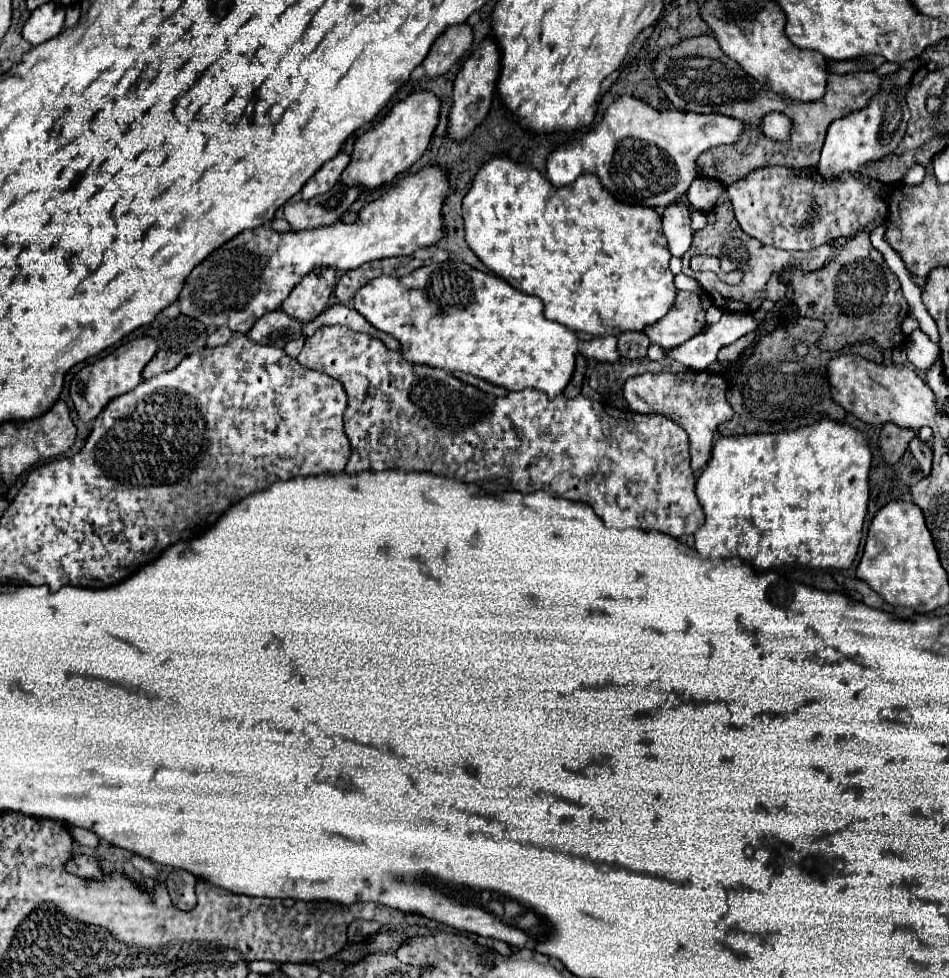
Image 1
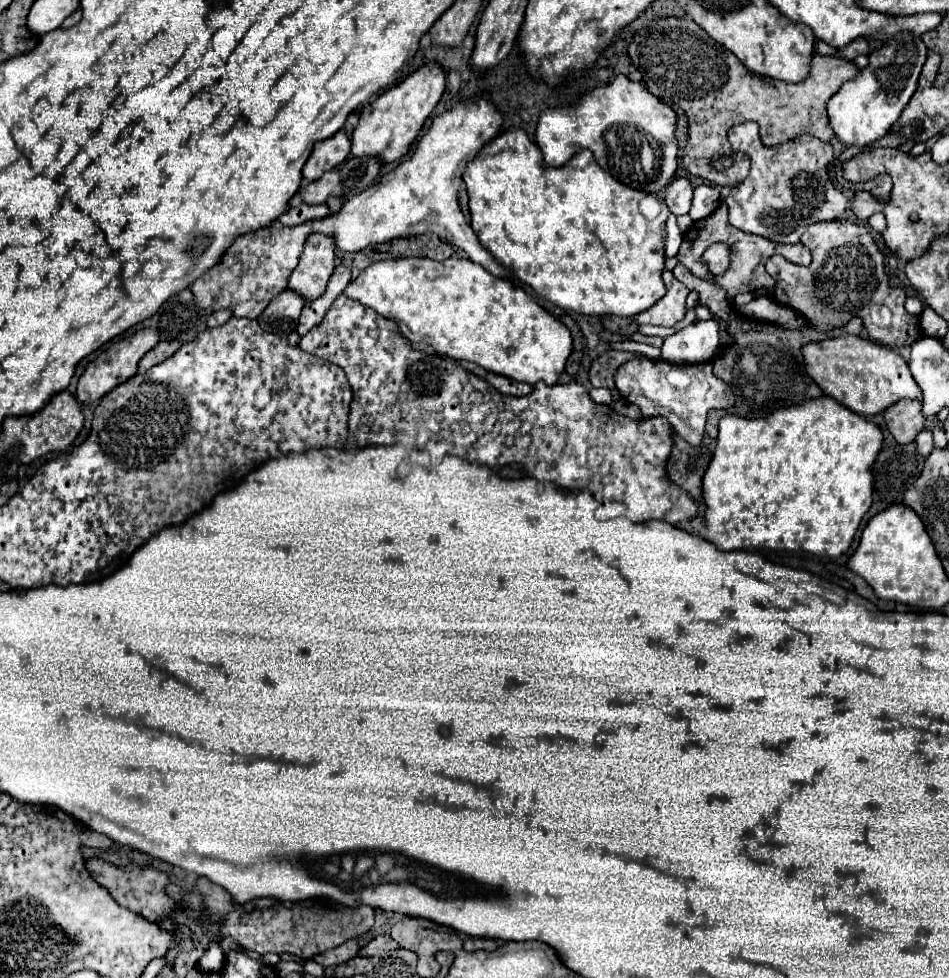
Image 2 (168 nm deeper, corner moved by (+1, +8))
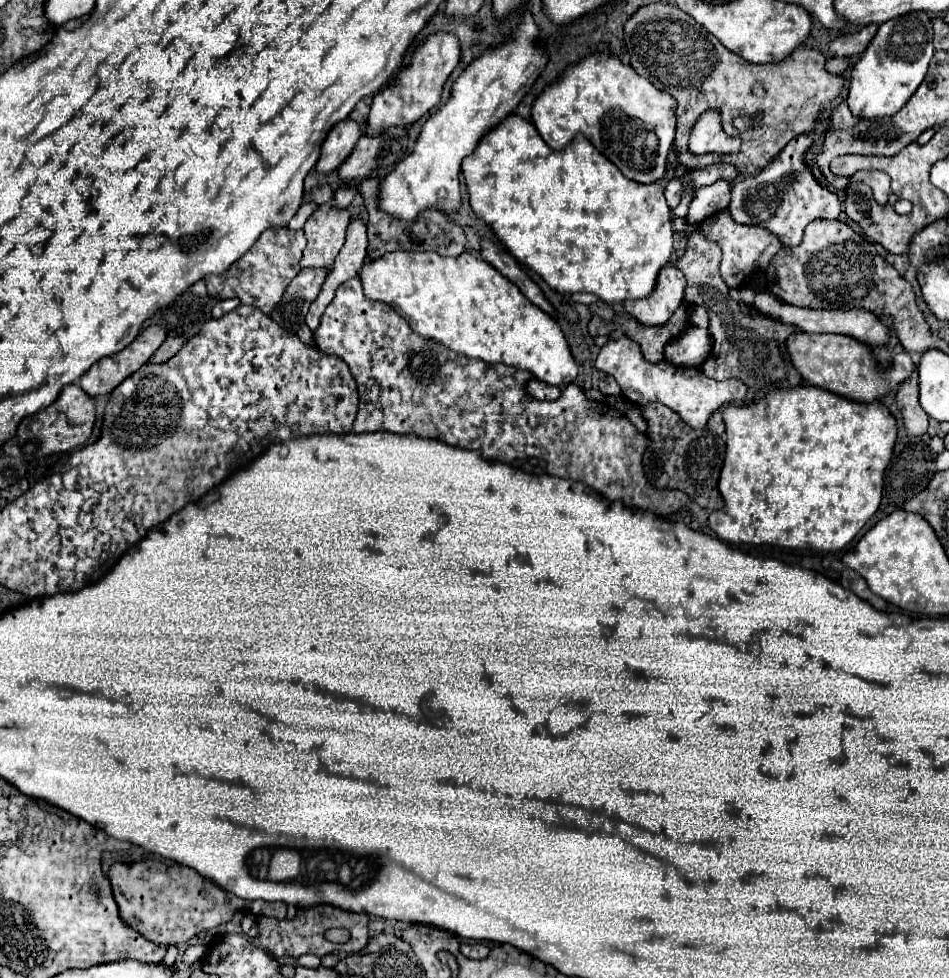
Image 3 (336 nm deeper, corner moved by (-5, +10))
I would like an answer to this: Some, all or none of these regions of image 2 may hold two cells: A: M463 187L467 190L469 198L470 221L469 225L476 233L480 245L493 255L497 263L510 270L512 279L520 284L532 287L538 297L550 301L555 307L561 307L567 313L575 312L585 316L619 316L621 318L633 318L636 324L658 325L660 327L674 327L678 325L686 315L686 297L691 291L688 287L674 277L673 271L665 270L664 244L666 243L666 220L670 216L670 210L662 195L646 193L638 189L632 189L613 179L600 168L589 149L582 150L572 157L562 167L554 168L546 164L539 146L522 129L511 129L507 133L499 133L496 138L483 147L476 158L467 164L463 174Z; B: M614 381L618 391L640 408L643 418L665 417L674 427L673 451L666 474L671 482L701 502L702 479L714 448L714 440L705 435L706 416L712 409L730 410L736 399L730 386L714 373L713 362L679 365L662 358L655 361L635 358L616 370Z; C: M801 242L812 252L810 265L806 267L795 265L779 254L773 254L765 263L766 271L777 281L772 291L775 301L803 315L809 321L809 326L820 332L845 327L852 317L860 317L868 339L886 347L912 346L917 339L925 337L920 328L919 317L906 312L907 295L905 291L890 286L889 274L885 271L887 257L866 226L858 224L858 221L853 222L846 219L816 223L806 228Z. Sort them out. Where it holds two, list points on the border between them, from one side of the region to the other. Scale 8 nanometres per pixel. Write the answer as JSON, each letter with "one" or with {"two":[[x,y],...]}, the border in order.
{"A":{"two":[[664,269],[662,280],[665,291],[663,295],[647,309],[632,317]]},"B":{"two":[[674,434],[677,434],[692,446],[699,445],[705,435]]},"C":"one"}

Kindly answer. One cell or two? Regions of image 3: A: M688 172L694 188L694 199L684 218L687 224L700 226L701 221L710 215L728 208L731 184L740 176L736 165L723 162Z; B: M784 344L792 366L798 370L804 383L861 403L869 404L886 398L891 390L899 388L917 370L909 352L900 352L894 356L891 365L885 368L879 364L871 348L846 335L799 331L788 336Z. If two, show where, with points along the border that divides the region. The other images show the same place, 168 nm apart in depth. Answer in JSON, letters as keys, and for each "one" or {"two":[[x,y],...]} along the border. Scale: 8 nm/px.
{"A":{"two":[[731,183],[718,179],[711,184],[697,186],[694,189]]},"B":"one"}

